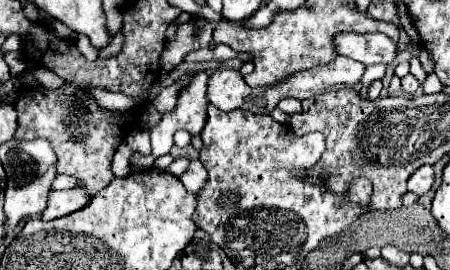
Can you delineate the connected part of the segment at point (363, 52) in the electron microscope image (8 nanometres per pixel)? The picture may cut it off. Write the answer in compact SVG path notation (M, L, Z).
M339 33L333 37L335 53L361 61L365 65L371 63L391 63L399 47L381 33Z

